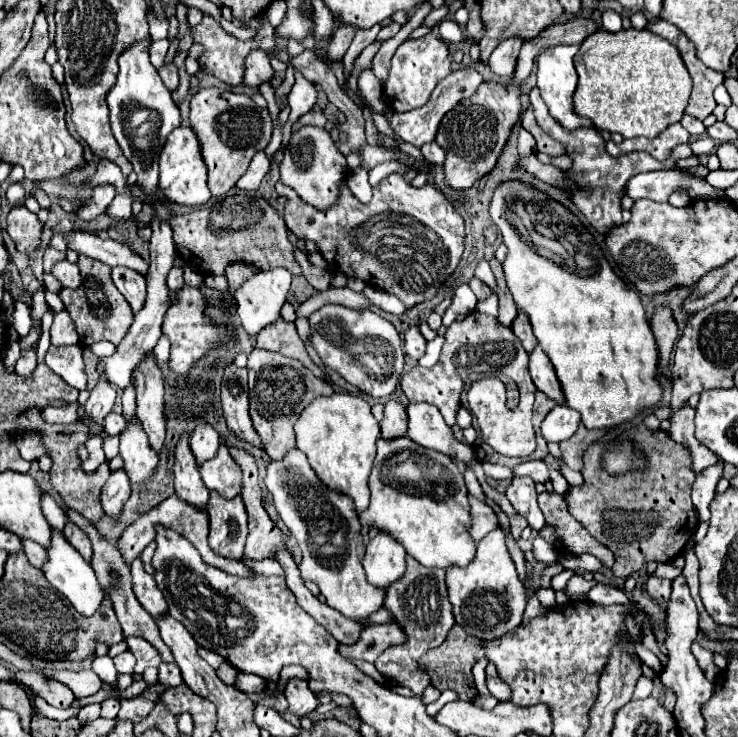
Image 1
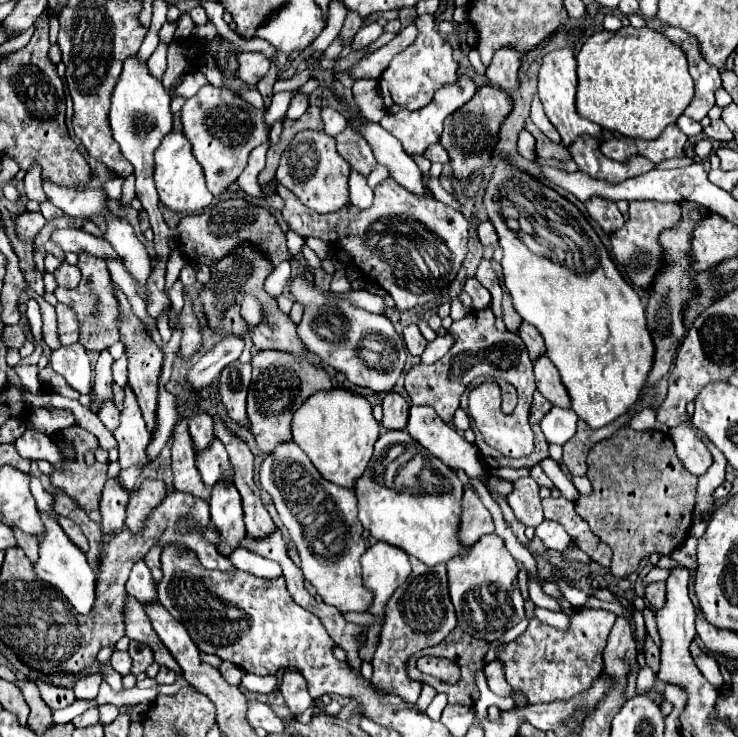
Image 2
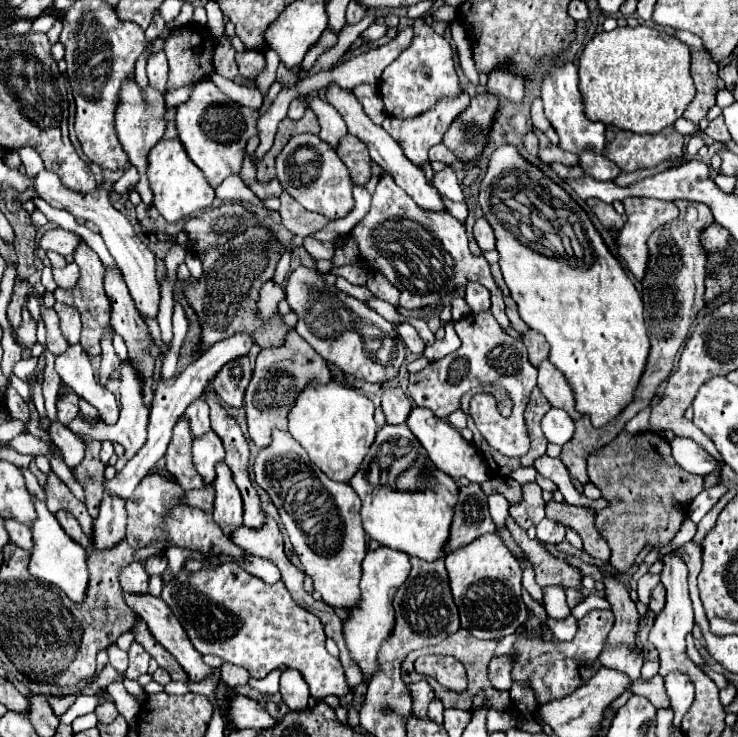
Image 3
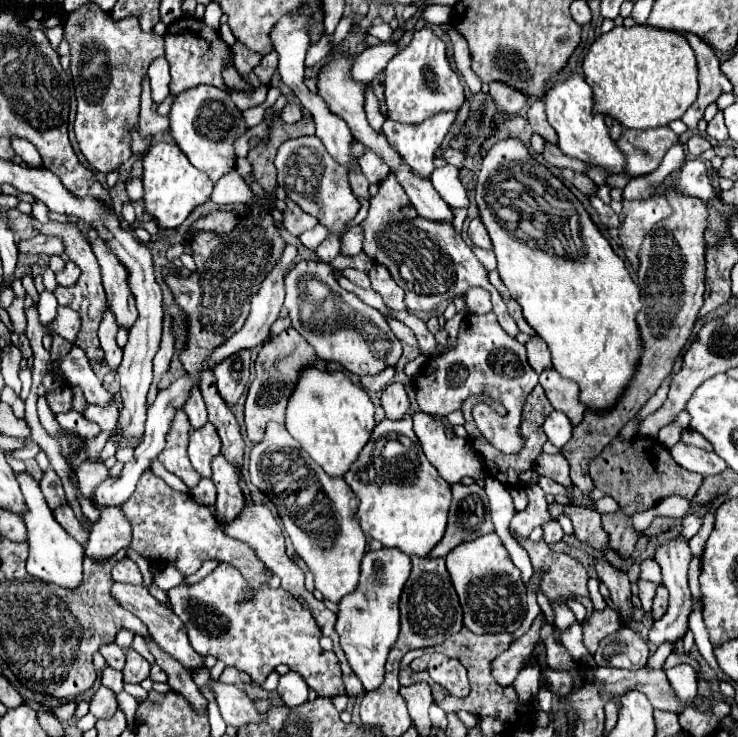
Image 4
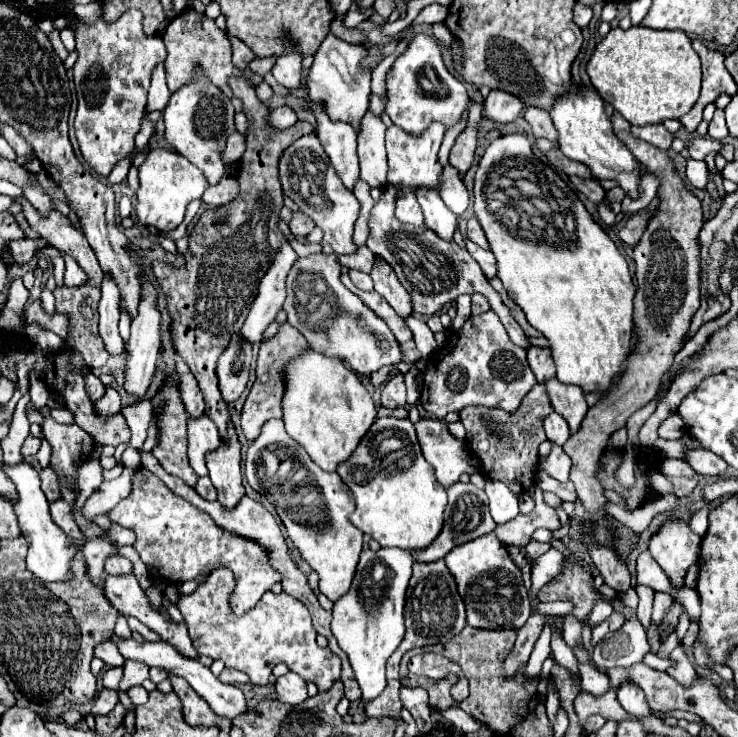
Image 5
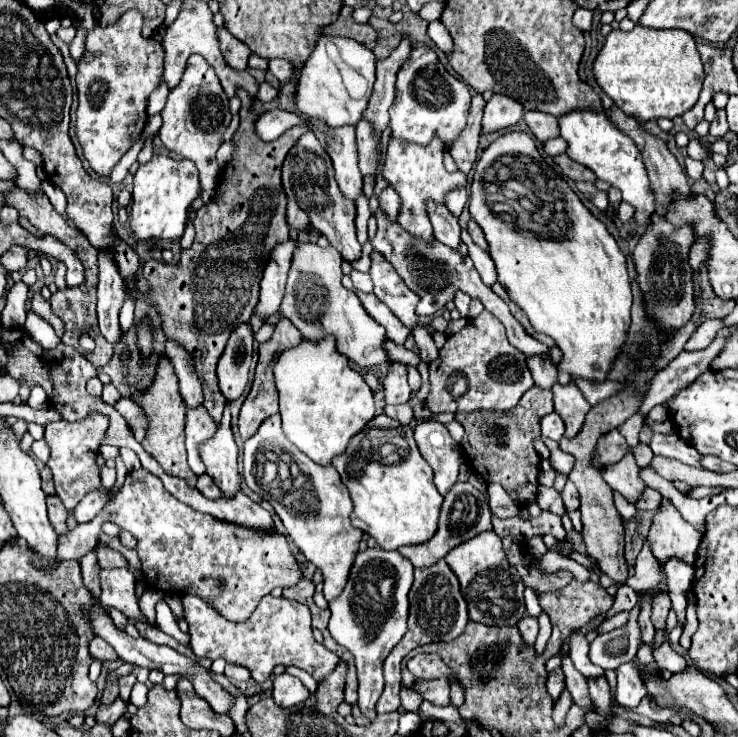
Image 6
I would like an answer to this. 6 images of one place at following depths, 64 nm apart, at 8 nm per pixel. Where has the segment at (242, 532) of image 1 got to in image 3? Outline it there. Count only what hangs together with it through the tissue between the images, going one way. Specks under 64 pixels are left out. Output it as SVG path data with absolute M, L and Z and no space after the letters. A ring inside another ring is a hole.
M224 462L216 466L214 490L216 498L212 516L222 532L230 538L242 526L242 496L232 480L232 472L228 472L228 466Z

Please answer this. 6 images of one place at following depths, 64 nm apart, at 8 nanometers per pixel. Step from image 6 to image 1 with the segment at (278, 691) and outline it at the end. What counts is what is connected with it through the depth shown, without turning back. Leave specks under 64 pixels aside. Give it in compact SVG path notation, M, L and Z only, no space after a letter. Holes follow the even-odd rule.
M290 680L288 688L284 690L284 696L288 700L288 710L296 716L306 716L318 706L318 696L308 688L306 680Z

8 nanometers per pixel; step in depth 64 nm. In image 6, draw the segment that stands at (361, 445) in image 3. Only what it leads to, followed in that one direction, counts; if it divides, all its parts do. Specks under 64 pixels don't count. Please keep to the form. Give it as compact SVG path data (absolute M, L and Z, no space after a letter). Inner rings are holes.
M322 338L320 342L302 340L296 348L290 348L276 360L274 364L274 376L276 376L276 388L280 394L280 414L282 414L282 428L288 440L292 440L300 450L312 458L320 466L330 466L334 456L340 456L346 452L346 446L354 434L358 434L376 414L374 414L374 398L372 390L364 382L358 370L354 370L346 356L340 356L336 352L334 338Z

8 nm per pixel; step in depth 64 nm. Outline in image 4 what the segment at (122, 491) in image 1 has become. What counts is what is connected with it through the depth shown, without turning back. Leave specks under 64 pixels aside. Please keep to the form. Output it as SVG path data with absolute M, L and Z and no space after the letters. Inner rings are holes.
M104 506L100 508L100 518L90 528L90 540L84 546L86 556L106 560L106 556L116 554L120 548L126 548L130 544L130 538L132 530L120 506Z

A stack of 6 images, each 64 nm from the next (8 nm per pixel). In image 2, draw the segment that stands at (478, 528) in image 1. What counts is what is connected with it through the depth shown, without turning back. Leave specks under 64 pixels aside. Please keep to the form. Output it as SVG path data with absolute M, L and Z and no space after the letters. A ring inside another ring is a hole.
M466 486L464 498L462 498L464 516L462 516L462 526L460 526L460 540L464 540L464 544L468 544L468 546L476 544L480 536L494 532L494 522L492 522L490 512L484 508L478 508L478 506L480 506L480 502L474 500L472 488Z

